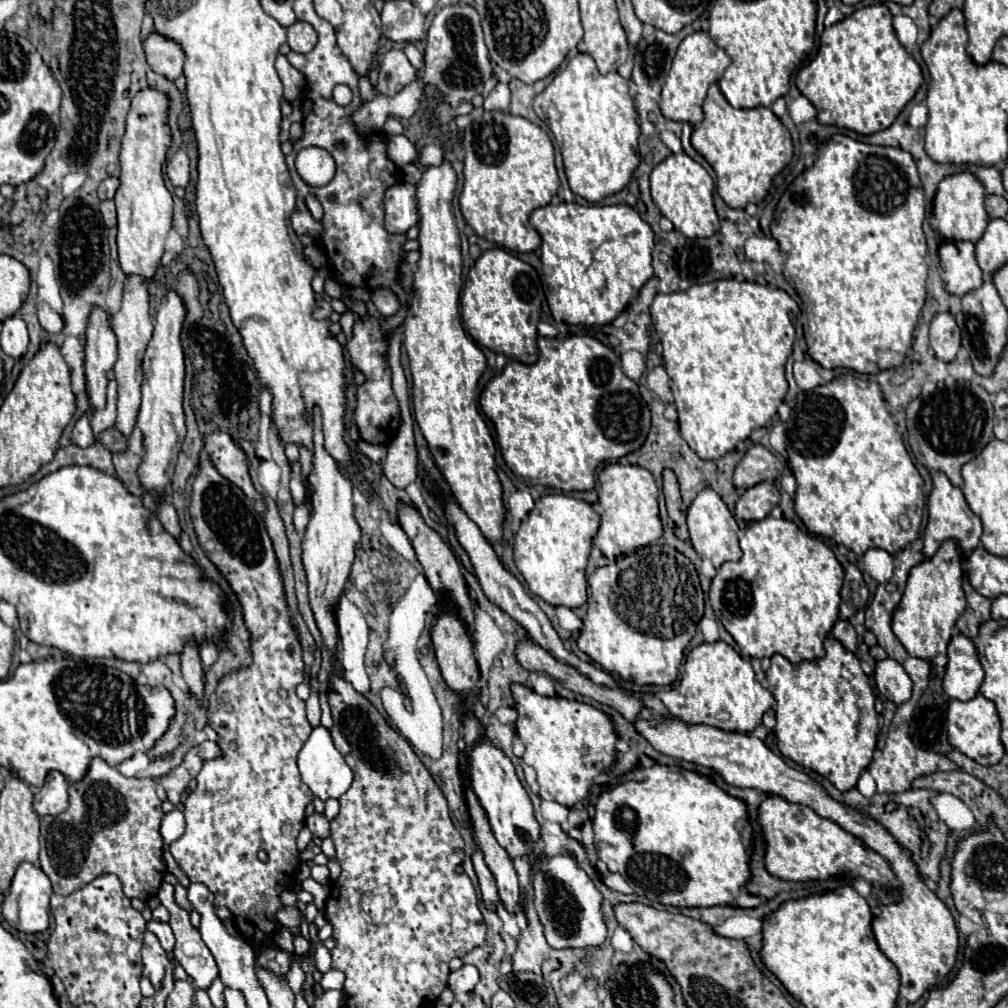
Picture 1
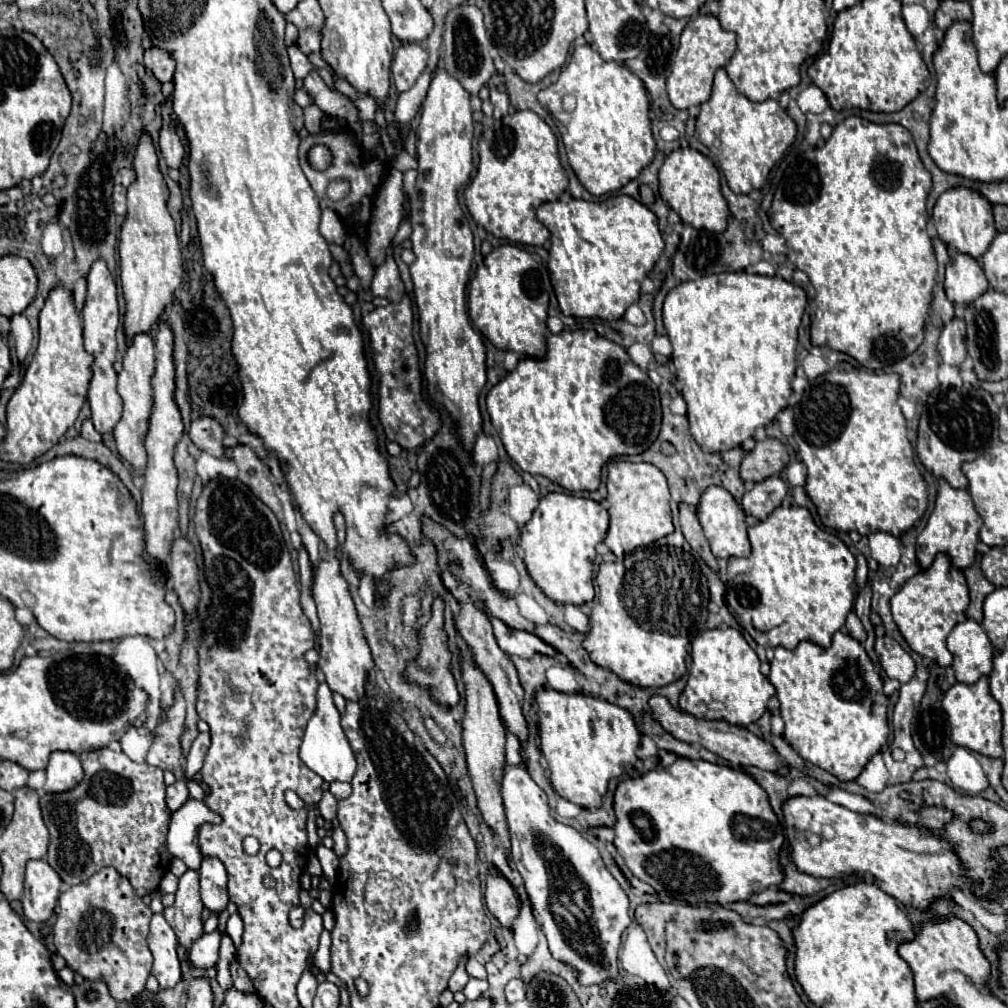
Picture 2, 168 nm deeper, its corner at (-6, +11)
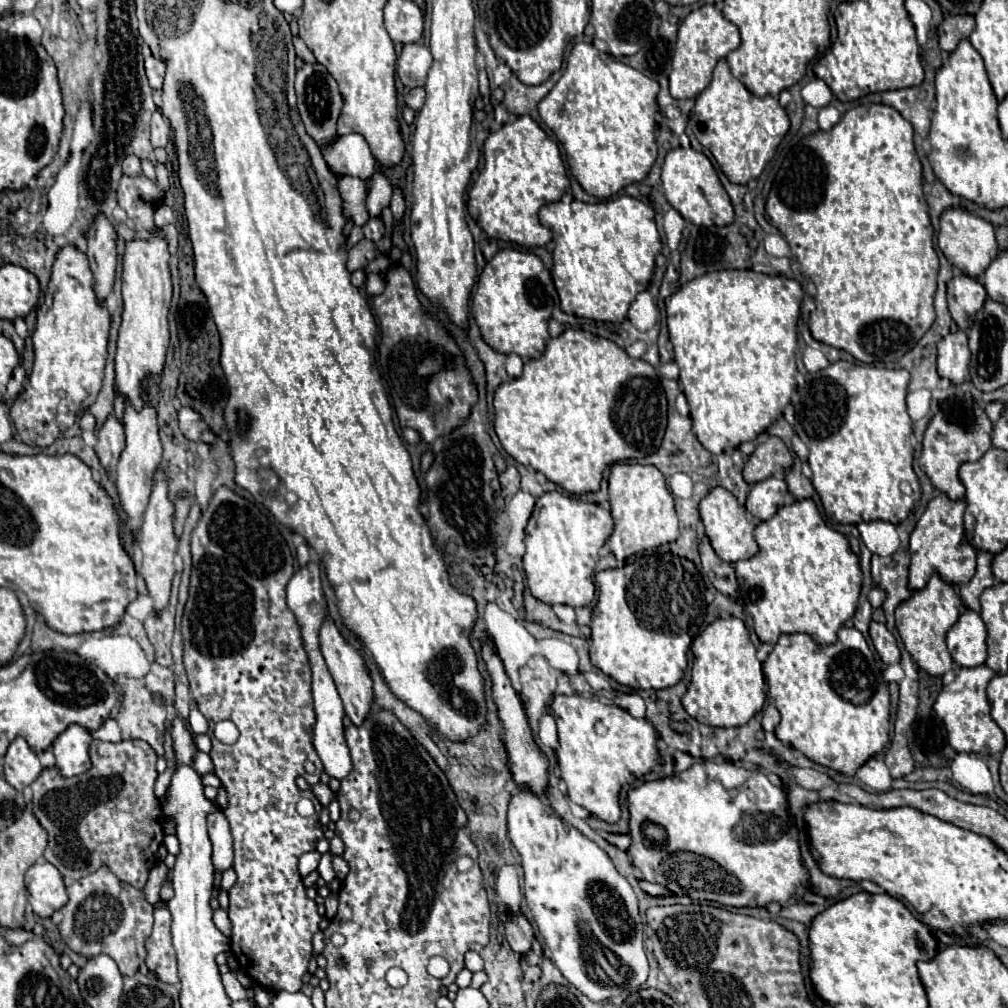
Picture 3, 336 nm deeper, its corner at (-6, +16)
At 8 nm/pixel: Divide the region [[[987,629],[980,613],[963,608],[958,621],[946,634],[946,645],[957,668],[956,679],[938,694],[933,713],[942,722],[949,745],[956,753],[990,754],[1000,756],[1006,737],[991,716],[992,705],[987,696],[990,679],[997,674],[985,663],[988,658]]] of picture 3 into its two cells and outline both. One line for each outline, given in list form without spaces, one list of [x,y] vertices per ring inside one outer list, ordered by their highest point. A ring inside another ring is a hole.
[[[963,608],[958,621],[946,634],[946,645],[952,655],[956,668],[982,666],[988,658],[987,629],[980,613]]]
[[[984,663],[973,668],[957,668],[956,679],[938,694],[933,705],[933,713],[942,722],[949,745],[956,753],[990,754],[1000,756],[1006,746],[1006,737],[1000,726],[991,716],[992,705],[987,696],[990,679],[996,675],[992,668]]]

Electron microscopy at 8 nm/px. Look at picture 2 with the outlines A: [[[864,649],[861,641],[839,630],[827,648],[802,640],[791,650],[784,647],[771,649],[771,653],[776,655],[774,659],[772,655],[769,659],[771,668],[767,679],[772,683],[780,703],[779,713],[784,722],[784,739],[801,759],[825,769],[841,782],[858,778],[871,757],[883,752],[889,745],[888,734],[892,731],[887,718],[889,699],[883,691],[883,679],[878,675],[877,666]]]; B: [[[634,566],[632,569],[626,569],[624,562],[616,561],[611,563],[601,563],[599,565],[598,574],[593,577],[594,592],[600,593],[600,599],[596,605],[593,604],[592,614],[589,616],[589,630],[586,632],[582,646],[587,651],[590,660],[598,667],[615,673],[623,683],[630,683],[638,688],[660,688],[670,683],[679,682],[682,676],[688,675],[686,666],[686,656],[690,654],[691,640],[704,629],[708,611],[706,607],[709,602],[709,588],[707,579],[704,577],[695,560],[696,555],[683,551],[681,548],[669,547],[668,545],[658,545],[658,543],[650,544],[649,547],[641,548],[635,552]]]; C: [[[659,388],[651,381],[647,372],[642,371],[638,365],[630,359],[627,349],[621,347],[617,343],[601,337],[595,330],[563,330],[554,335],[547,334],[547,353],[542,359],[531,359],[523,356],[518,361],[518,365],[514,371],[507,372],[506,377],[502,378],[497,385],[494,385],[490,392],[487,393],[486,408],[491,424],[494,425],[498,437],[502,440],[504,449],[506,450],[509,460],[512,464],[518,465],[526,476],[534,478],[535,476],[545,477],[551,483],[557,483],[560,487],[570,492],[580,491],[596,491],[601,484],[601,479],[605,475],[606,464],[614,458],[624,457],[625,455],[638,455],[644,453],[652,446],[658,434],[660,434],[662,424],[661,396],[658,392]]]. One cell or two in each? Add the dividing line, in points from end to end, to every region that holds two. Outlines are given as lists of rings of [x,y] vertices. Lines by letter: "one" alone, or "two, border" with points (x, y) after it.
A: one
B: one
C: one

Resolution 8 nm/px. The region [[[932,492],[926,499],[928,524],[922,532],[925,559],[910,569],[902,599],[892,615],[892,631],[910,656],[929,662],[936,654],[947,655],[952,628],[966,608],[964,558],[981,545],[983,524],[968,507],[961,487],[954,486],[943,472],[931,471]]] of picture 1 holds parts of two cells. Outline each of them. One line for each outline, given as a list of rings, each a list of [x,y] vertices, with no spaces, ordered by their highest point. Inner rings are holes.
[[[931,471],[931,474],[933,487],[932,492],[926,499],[928,524],[926,530],[921,534],[923,554],[925,558],[931,558],[940,549],[942,542],[953,539],[956,540],[960,553],[965,558],[965,556],[969,556],[974,548],[981,545],[980,538],[983,534],[982,520],[968,507],[968,502],[966,502],[961,487],[954,486],[943,472]]]
[[[949,539],[942,542],[940,549],[931,558],[925,558],[923,562],[910,569],[902,599],[892,615],[892,631],[902,646],[906,648],[910,656],[915,656],[929,662],[936,654],[947,655],[947,646],[952,637],[952,628],[966,608],[964,581],[964,557],[960,553],[956,540]]]

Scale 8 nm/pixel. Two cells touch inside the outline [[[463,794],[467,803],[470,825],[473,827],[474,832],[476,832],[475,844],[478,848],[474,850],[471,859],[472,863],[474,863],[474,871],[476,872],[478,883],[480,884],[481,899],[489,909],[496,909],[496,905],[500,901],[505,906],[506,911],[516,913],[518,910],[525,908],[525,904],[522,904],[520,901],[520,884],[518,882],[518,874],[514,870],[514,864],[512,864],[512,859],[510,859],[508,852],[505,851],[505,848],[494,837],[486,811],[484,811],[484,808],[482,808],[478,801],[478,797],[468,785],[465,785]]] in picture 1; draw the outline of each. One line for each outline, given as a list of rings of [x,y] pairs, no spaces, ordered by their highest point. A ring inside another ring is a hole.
[[[465,785],[463,794],[467,803],[470,825],[476,832],[475,844],[480,848],[484,861],[497,882],[499,901],[505,906],[506,911],[516,913],[525,908],[525,904],[520,901],[520,884],[512,859],[494,837],[486,811],[468,785]]]
[[[480,848],[474,850],[474,854],[471,856],[472,863],[474,863],[474,871],[478,878],[479,891],[482,894],[482,900],[485,906],[489,909],[496,909],[496,905],[499,902],[498,892],[497,892],[497,882],[488,869],[488,865],[484,861],[484,857]]]

